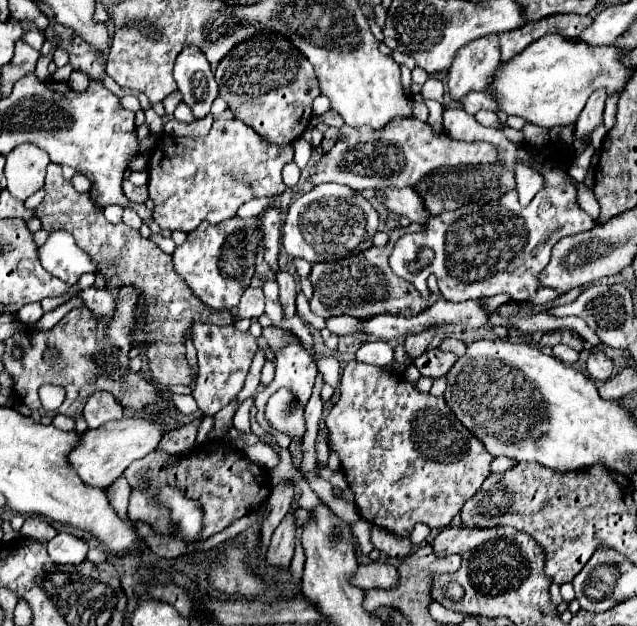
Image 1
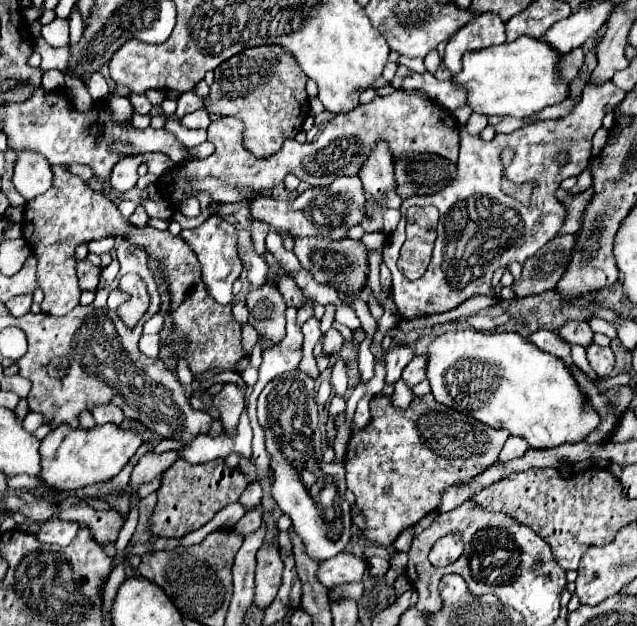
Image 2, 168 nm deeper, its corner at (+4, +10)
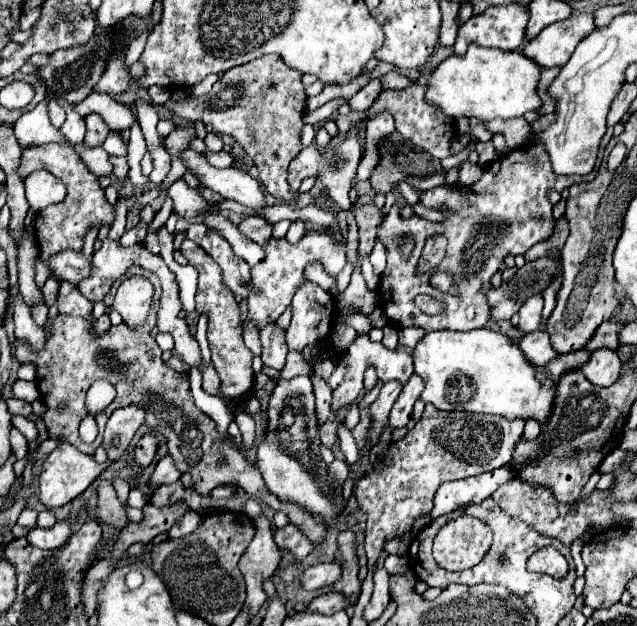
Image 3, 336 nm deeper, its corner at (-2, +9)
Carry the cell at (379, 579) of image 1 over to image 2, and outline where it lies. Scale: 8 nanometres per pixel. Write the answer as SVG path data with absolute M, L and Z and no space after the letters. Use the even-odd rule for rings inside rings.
M340 552L338 556L324 560L318 568L318 580L326 586L332 588L334 584L344 584L344 582L360 582L366 572L366 562L358 558L356 554L350 552Z

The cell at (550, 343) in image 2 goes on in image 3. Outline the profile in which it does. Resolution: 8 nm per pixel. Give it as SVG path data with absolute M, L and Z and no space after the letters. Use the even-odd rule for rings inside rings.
M532 331L532 333L524 335L518 345L520 345L520 351L524 353L524 357L528 357L528 363L536 365L536 367L540 367L556 357L556 353L550 345L548 333L542 333L542 331Z

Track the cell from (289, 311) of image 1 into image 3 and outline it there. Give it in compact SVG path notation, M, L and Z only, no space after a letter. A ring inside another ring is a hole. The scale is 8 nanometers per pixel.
M268 325L260 331L260 339L262 339L262 361L266 367L272 367L276 371L284 369L286 363L286 353L288 353L288 345L286 345L286 333L278 327L278 325Z

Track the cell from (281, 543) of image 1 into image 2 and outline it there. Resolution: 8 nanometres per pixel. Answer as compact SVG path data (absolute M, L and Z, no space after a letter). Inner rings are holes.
M264 544L258 550L258 568L256 568L256 596L254 604L266 608L276 598L276 592L282 582L282 558L278 544Z

